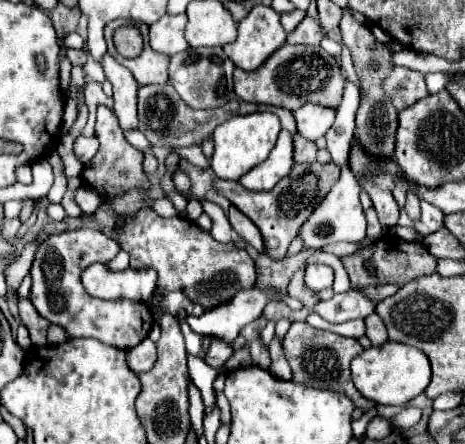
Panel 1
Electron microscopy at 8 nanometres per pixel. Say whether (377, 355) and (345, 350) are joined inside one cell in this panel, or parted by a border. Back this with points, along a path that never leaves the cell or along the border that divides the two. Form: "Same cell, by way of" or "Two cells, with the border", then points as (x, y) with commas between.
Two cells, with the border (365, 350), (352, 360), (351, 377), (354, 386), (362, 393), (362, 396), (371, 400), (375, 405)

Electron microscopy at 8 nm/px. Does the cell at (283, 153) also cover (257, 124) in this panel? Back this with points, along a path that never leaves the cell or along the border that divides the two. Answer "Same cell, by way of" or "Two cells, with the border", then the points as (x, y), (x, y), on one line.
Two cells, with the border (240, 181), (244, 174), (252, 171), (252, 168), (264, 163), (268, 159), (276, 145), (281, 130)

